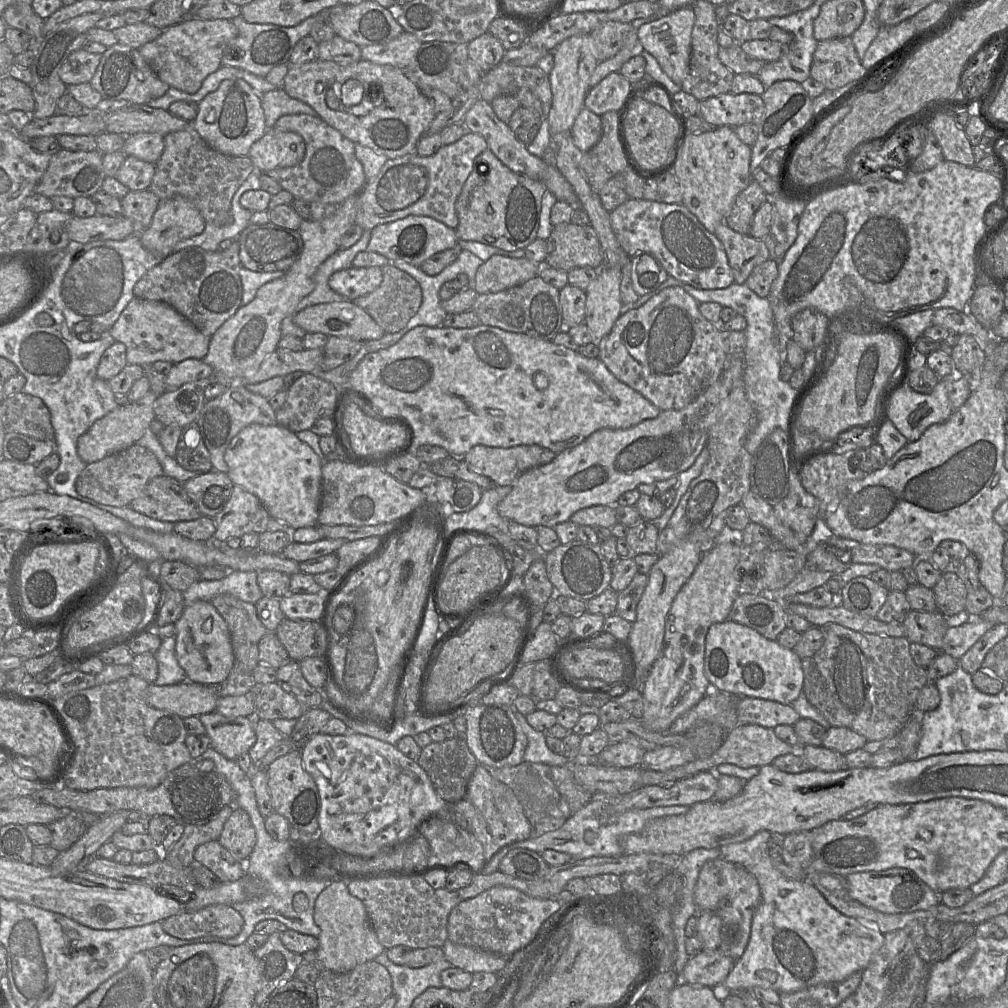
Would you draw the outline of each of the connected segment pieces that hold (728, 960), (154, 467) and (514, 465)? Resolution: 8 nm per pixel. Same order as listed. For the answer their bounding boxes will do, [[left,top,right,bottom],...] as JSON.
[[679,950,736,987],[76,444,163,507],[465,445,544,486]]

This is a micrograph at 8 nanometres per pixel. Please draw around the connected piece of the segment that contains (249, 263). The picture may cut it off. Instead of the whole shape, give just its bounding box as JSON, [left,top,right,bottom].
[236,221,303,272]

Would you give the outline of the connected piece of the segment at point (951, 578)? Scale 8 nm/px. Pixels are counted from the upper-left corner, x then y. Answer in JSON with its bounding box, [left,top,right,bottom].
[932,572,967,616]

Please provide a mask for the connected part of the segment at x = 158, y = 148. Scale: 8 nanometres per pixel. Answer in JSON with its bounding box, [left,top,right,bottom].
[122,132,164,164]

